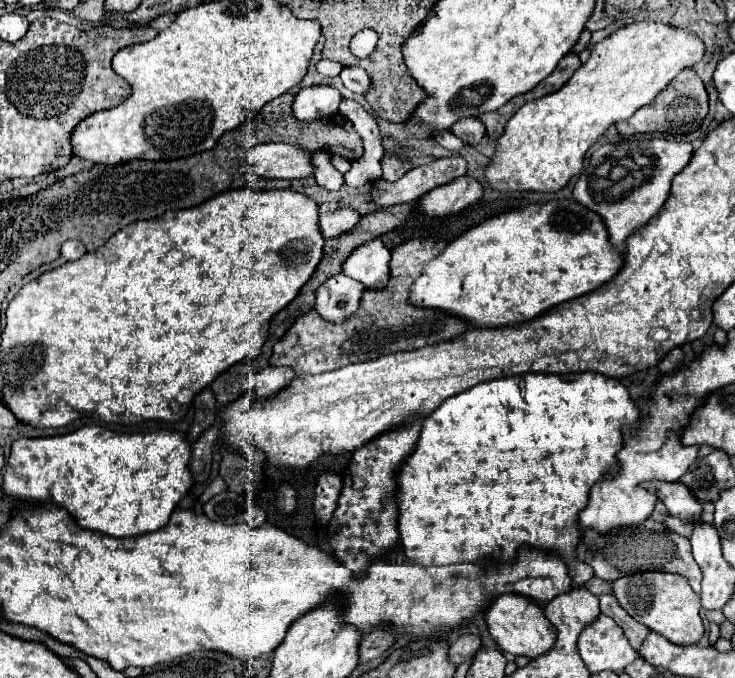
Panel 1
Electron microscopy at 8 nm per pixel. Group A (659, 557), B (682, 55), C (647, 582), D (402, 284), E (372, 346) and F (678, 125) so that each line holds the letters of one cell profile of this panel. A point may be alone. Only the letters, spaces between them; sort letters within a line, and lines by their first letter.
A
B
C
D E
F

